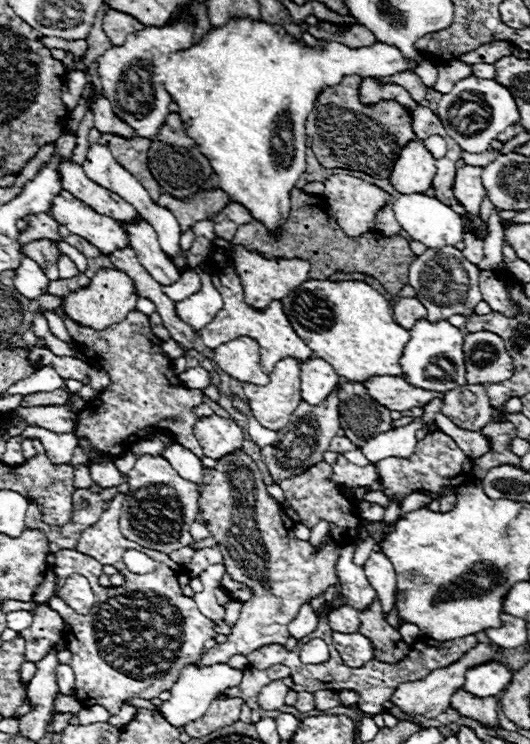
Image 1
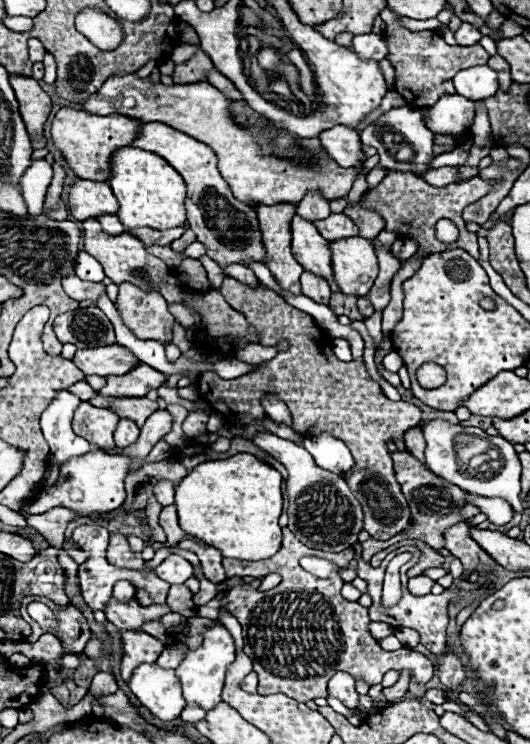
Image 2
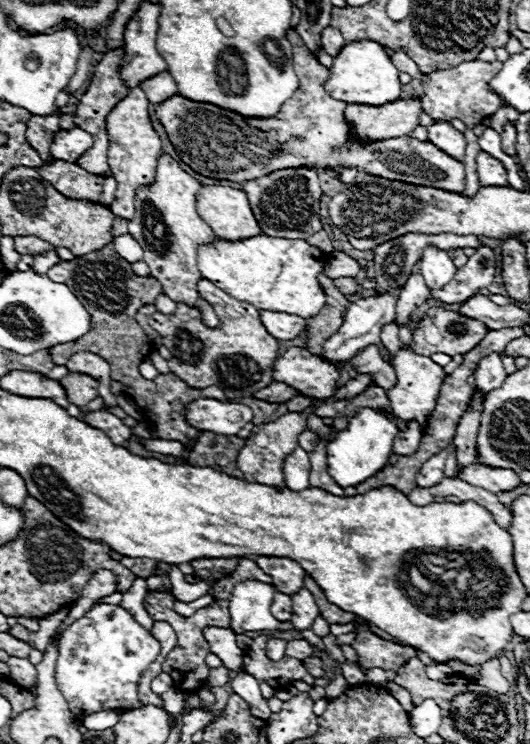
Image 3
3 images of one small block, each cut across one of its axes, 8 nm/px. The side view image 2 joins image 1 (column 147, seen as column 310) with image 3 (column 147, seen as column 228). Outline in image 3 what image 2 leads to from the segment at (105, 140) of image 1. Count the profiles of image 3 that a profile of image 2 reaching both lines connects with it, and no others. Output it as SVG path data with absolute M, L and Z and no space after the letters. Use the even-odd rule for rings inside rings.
M134 88L124 100L120 100L112 112L106 118L106 132L110 140L108 148L108 164L112 168L112 176L116 178L116 194L110 210L114 216L132 220L136 208L134 208L134 198L136 190L144 184L152 184L154 174L156 174L156 162L162 152L162 142L158 134L152 128L150 116L148 116L148 98L140 88Z

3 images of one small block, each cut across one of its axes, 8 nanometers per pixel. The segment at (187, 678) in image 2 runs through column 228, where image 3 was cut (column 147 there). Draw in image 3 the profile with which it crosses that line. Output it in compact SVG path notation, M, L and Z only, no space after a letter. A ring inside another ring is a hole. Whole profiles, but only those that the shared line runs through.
M96 604L64 630L54 678L78 718L102 710L134 710L140 708L136 694L140 674L158 654L160 644L122 606Z

